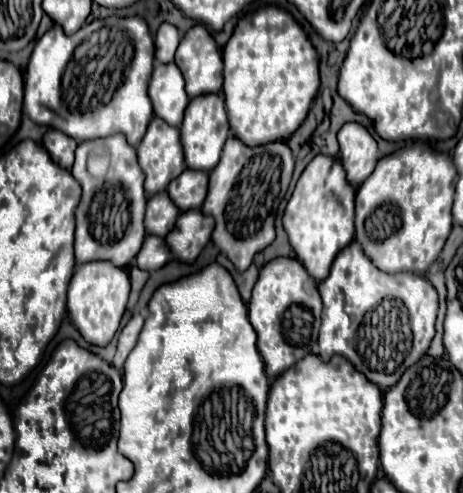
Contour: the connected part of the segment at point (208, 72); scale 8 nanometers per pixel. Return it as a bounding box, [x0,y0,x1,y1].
[176,24,222,98]

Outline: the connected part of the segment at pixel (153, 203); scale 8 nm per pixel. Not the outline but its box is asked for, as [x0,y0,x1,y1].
[146,192,180,236]

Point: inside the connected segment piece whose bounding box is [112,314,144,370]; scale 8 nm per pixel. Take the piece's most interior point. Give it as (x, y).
(129, 336)

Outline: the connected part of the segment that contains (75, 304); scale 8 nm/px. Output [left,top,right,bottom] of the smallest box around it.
[68,262,130,346]

